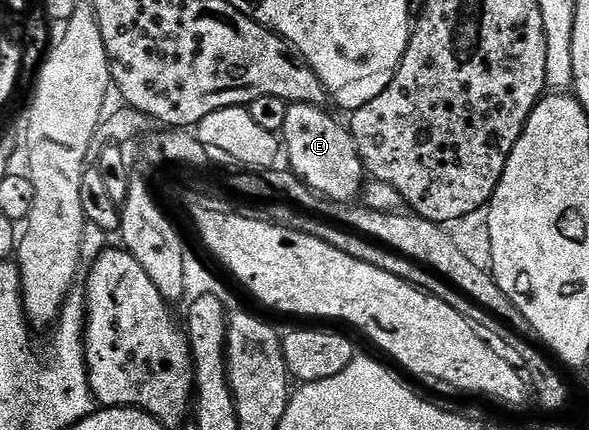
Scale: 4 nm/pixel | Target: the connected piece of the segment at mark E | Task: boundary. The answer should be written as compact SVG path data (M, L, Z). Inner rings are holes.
M300 102L289 105L285 128L281 135L292 174L309 184L318 194L334 202L355 202L362 195L365 185L363 161L351 138L350 129L326 114L323 106L310 106Z

